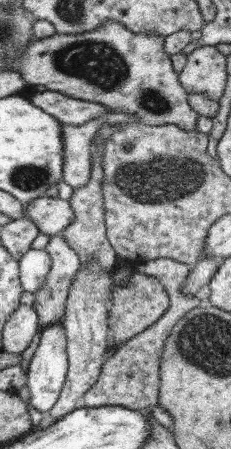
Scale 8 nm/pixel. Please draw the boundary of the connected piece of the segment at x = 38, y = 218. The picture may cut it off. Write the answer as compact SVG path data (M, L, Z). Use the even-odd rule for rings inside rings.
M39 197L29 201L23 209L26 216L43 235L59 235L73 221L73 212L68 201L51 197Z

